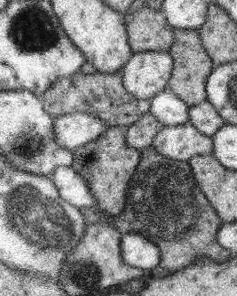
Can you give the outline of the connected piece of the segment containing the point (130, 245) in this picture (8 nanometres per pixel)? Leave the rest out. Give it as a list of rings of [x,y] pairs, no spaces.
[[[121,234],[120,248],[122,260],[130,266],[152,272],[159,266],[159,248],[141,234]]]

